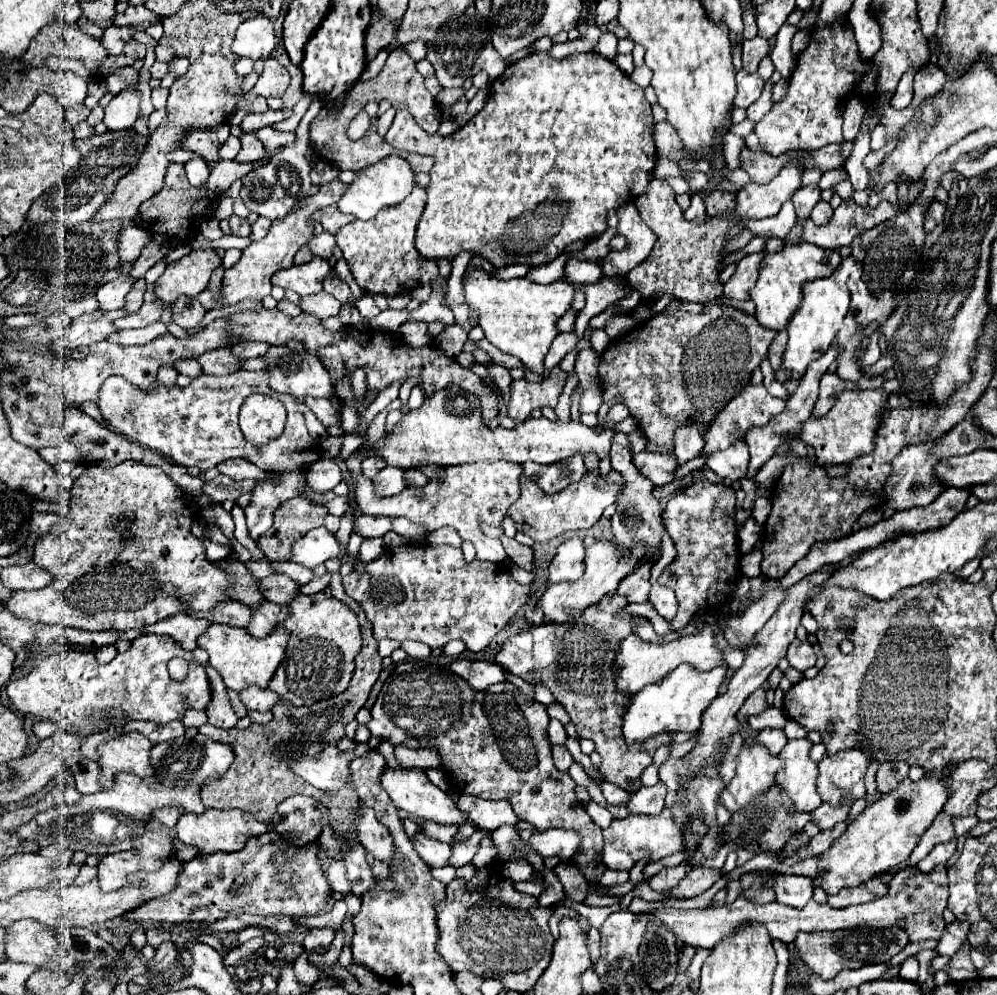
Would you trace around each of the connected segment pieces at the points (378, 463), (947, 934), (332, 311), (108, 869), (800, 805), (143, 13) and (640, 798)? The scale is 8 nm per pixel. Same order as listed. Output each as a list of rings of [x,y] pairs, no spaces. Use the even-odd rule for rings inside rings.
[[[370,455],[370,457],[366,457],[364,461],[362,461],[362,473],[364,473],[364,477],[368,477],[368,479],[372,479],[380,469],[384,469],[386,467],[386,461],[382,459],[382,457],[376,457],[376,455]]]
[[[952,921],[952,923],[946,923],[944,933],[942,933],[942,939],[940,939],[936,951],[938,951],[940,955],[952,957],[952,955],[960,949],[960,945],[966,941],[968,929],[970,929],[970,923],[966,923],[966,921]]]
[[[320,291],[318,295],[302,297],[302,301],[300,301],[300,309],[304,313],[310,313],[310,315],[316,315],[316,317],[322,317],[322,319],[338,315],[340,307],[342,307],[342,303],[338,303],[338,299],[334,299],[326,291]]]
[[[150,817],[150,821],[146,823],[146,831],[134,841],[132,849],[104,855],[98,861],[98,885],[100,885],[100,889],[104,893],[116,891],[118,887],[122,887],[122,885],[128,883],[128,875],[130,873],[136,873],[140,869],[144,869],[144,871],[156,871],[158,867],[162,867],[162,861],[166,857],[170,857],[170,855],[172,855],[172,839],[170,839],[168,829],[162,823],[158,823],[158,819]]]
[[[790,739],[780,751],[784,767],[778,771],[776,781],[796,803],[798,811],[814,811],[820,807],[822,797],[816,791],[818,763],[810,759],[812,741],[808,739]]]
[[[138,5],[138,7],[128,7],[124,13],[116,13],[114,15],[114,27],[124,27],[124,25],[128,25],[128,27],[134,27],[136,31],[142,31],[142,29],[146,29],[150,23],[154,23],[158,17],[150,11],[150,9],[146,9],[144,5]]]
[[[658,781],[652,787],[640,787],[630,801],[628,801],[628,811],[632,815],[660,815],[664,809],[664,797],[666,797],[666,785]]]

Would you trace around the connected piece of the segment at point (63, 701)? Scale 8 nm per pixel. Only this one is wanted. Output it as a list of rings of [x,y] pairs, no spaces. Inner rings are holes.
[[[154,633],[150,635],[142,635],[138,639],[132,641],[130,649],[126,653],[118,653],[116,659],[108,665],[98,665],[96,657],[90,651],[72,651],[68,649],[66,653],[56,653],[50,655],[48,659],[44,659],[32,673],[28,673],[26,677],[12,681],[8,687],[8,697],[12,699],[14,707],[18,711],[22,711],[24,715],[34,715],[40,717],[44,721],[52,721],[58,727],[66,729],[66,731],[78,731],[82,729],[82,733],[92,733],[92,721],[90,721],[90,713],[98,711],[98,709],[110,709],[110,707],[120,707],[128,713],[128,719],[136,721],[154,721],[154,723],[168,723],[174,719],[182,719],[186,709],[206,709],[206,705],[212,699],[212,691],[210,691],[210,681],[206,677],[206,671],[192,659],[192,653],[184,651],[182,647],[178,647],[170,637],[158,637]],[[172,657],[182,657],[188,663],[188,675],[182,681],[174,681],[168,675],[166,663]]]

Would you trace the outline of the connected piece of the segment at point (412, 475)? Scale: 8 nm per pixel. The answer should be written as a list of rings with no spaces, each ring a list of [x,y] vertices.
[[[418,469],[406,471],[406,483],[408,483],[410,487],[420,487],[420,485],[424,485],[426,481],[428,481],[428,477],[426,477],[424,473],[420,473]]]

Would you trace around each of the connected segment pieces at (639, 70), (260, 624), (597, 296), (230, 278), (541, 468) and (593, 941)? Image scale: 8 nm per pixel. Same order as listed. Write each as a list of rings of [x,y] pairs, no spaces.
[[[646,65],[636,67],[630,75],[630,79],[641,87],[648,87],[650,85],[651,78],[652,72]]]
[[[270,601],[262,603],[262,607],[254,607],[252,611],[254,611],[254,615],[250,617],[250,623],[244,627],[252,637],[264,637],[264,635],[268,635],[288,615],[286,607],[274,605]]]
[[[604,277],[600,283],[596,285],[580,285],[580,283],[572,283],[572,287],[578,291],[584,291],[586,295],[586,307],[582,309],[582,313],[578,313],[576,317],[576,335],[582,339],[586,325],[592,317],[600,315],[606,307],[616,305],[622,297],[628,295],[628,291],[632,291],[634,287],[630,287],[630,283],[624,279],[608,279]]]
[[[338,179],[330,181],[330,183],[324,183],[320,187],[320,191],[312,197],[306,197],[302,201],[302,207],[298,213],[290,213],[286,215],[286,219],[282,219],[282,223],[272,223],[270,225],[270,231],[268,235],[262,239],[262,241],[256,241],[256,243],[250,243],[244,251],[242,251],[242,257],[238,259],[238,263],[234,263],[232,267],[228,267],[224,271],[224,277],[222,277],[222,287],[220,287],[220,295],[224,297],[222,303],[218,307],[226,307],[226,305],[234,305],[234,303],[240,303],[244,299],[256,299],[256,301],[262,301],[266,295],[270,295],[270,289],[272,289],[272,283],[270,283],[270,277],[280,271],[280,269],[288,269],[292,267],[292,259],[296,255],[296,251],[306,245],[310,241],[310,237],[314,235],[314,221],[312,221],[312,213],[320,207],[328,207],[328,205],[334,205],[338,203],[338,199],[344,195],[346,191],[346,185]]]
[[[574,455],[574,459],[564,459],[562,463],[550,463],[540,465],[534,461],[524,463],[524,475],[534,479],[546,495],[552,495],[556,491],[562,491],[566,485],[576,483],[586,473],[582,455]]]
[[[594,927],[588,931],[588,951],[590,951],[592,963],[596,963],[596,959],[600,955],[600,933]]]

